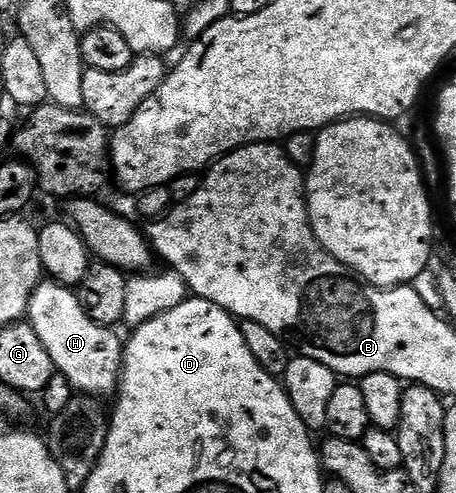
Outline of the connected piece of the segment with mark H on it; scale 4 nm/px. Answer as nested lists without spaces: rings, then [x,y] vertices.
[[[51,280],[41,281],[30,296],[26,318],[34,332],[38,332],[42,348],[50,352],[50,360],[54,360],[57,371],[69,381],[73,391],[84,396],[111,395],[119,387],[124,342],[113,327],[94,324],[94,320],[86,316],[75,289]]]

